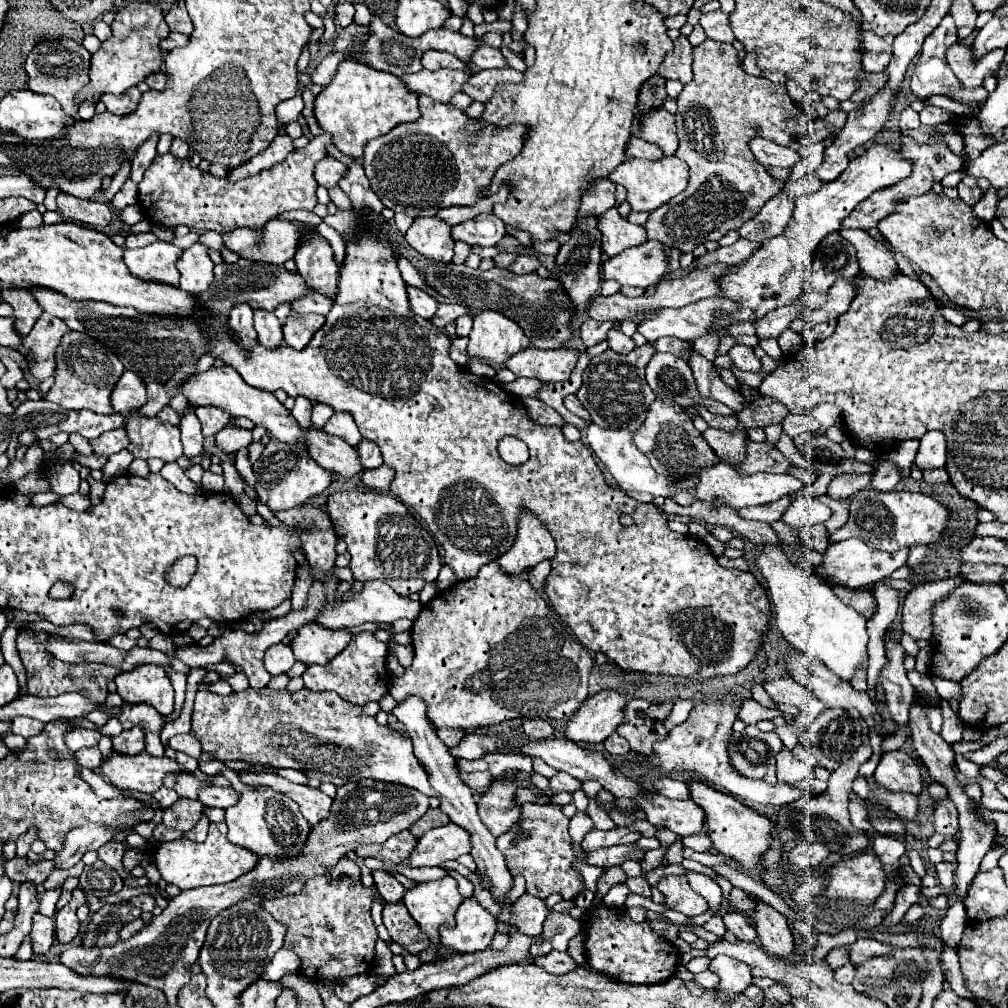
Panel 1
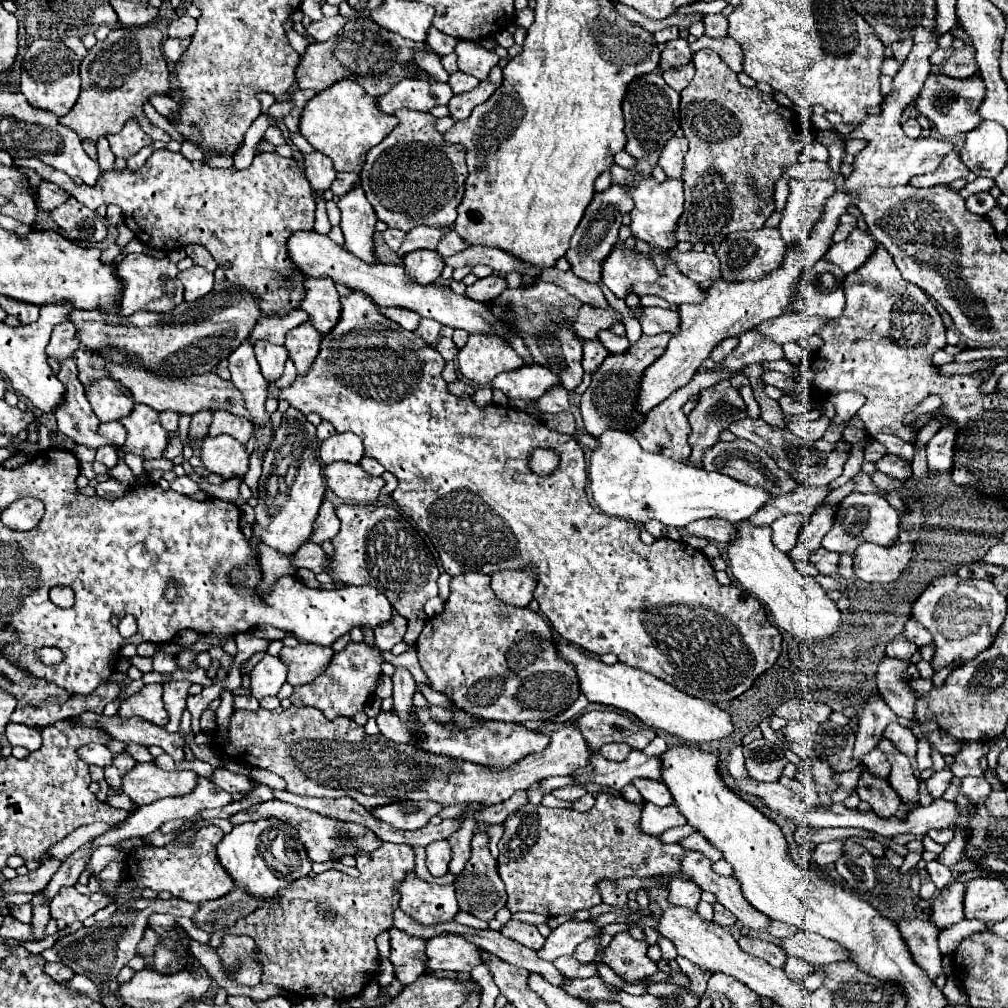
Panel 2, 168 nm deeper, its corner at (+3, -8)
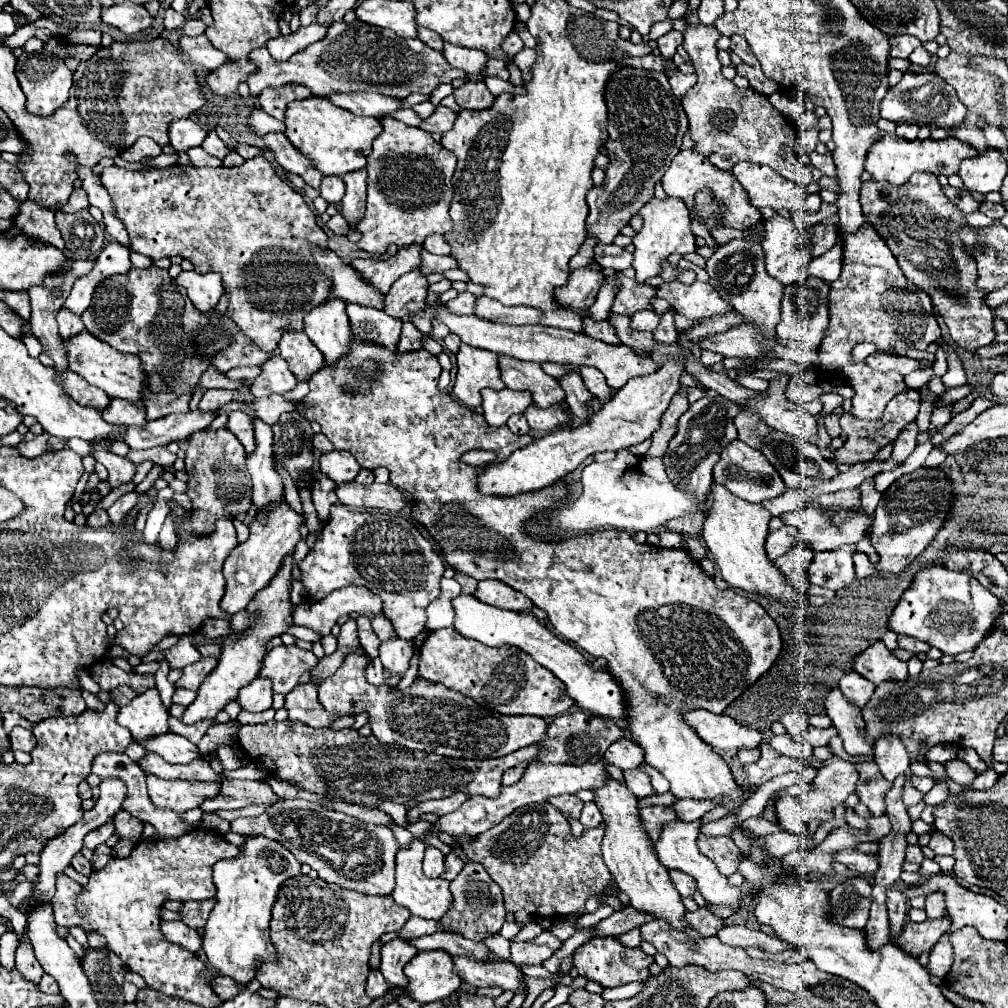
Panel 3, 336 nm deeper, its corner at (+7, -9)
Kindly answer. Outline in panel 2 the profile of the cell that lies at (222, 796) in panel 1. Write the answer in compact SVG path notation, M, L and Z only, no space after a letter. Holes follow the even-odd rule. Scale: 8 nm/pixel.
M278 799L254 805L248 811L242 811L242 813L230 817L232 825L240 825L240 823L246 823L246 821L260 821L260 819L278 819L278 821L284 821L290 827L298 829L300 831L300 841L302 841L302 845L308 853L308 859L314 861L314 863L336 863L344 855L356 857L358 853L376 851L376 847L382 845L382 841L370 829L366 829L362 825L356 825L352 821L340 821L340 819L334 819L334 817L326 817L326 815L320 815L316 811L302 809L302 807L284 803L284 801L278 801Z

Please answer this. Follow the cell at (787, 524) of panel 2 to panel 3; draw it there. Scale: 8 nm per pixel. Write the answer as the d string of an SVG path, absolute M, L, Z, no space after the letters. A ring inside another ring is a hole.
M782 526L774 532L768 534L766 538L766 552L770 560L776 560L778 556L782 556L784 552L788 552L788 548L792 548L792 544L796 542L796 528L792 526Z

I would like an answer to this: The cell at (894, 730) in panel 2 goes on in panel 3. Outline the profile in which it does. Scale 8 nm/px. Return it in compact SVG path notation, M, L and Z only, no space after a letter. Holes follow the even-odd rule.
M876 736L874 742L874 762L880 766L880 772L886 780L894 782L900 774L908 772L910 756L904 744L900 744L900 738L896 736Z

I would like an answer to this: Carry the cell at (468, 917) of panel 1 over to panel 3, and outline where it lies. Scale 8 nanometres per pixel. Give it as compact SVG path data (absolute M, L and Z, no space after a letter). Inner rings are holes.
M444 950L418 952L406 966L410 980L408 990L420 1004L448 998L462 984L462 978L454 970L454 958Z

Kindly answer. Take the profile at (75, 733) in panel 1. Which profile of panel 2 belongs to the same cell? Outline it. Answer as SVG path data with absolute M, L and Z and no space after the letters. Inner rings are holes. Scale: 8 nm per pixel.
M90 743L90 745L84 745L80 749L80 757L88 763L88 765L98 765L98 767L108 767L112 765L114 761L114 755L112 751L102 745L102 743Z

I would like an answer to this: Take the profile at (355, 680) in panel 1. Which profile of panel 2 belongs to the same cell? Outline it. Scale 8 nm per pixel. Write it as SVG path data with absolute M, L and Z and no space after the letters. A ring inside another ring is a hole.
M350 641L342 651L338 651L332 657L328 669L322 675L318 675L314 681L310 681L306 685L294 687L290 701L292 701L292 705L300 705L300 707L316 707L330 721L336 719L338 715L352 717L358 711L362 711L364 703L368 703L370 697L374 695L376 679L378 679L378 675L382 675L380 663L382 663L382 657L380 657L378 649L372 649L366 643Z

